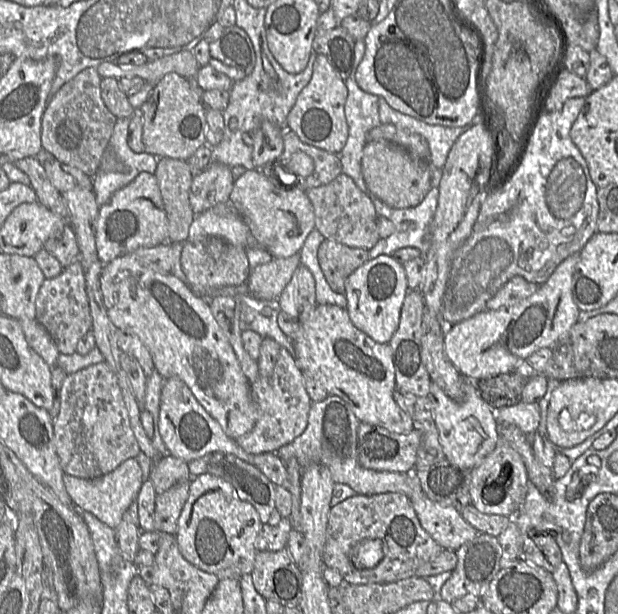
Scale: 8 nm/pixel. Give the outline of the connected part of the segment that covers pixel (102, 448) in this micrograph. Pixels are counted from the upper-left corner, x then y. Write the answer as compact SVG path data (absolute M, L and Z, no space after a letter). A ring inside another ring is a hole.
M106 361L67 374L59 398L60 410L53 420L53 432L64 473L83 479L98 478L139 454L121 389Z

